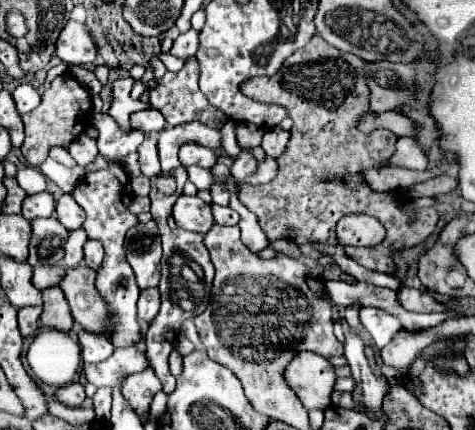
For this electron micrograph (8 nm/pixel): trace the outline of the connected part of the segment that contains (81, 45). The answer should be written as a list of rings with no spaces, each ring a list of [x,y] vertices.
[[[69,20],[57,38],[55,54],[69,66],[81,66],[95,60],[97,48],[89,30],[83,24]]]

